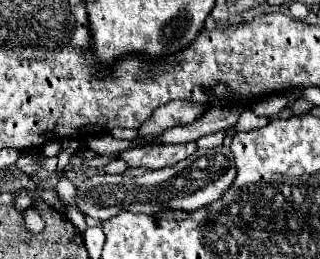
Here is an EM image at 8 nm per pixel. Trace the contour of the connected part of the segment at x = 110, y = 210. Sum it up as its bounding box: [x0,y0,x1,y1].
[77,145,235,221]

